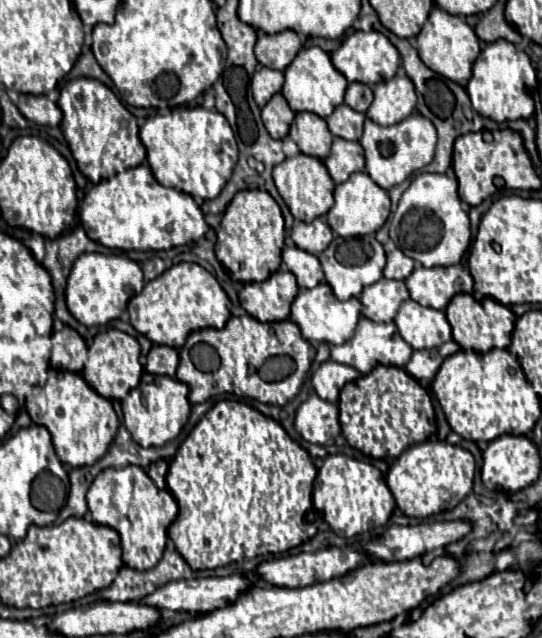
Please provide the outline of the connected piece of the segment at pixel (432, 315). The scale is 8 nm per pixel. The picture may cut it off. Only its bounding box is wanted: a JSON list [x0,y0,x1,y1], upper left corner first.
[394,300,452,348]

